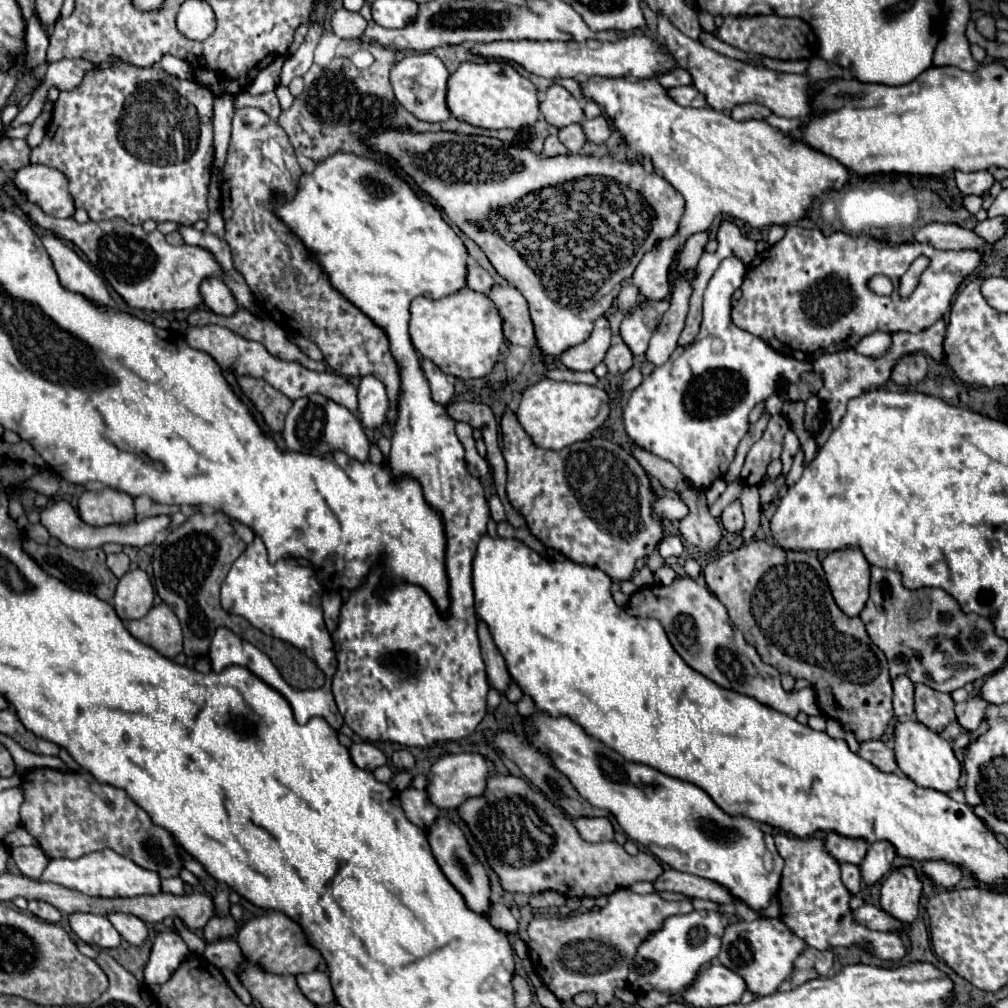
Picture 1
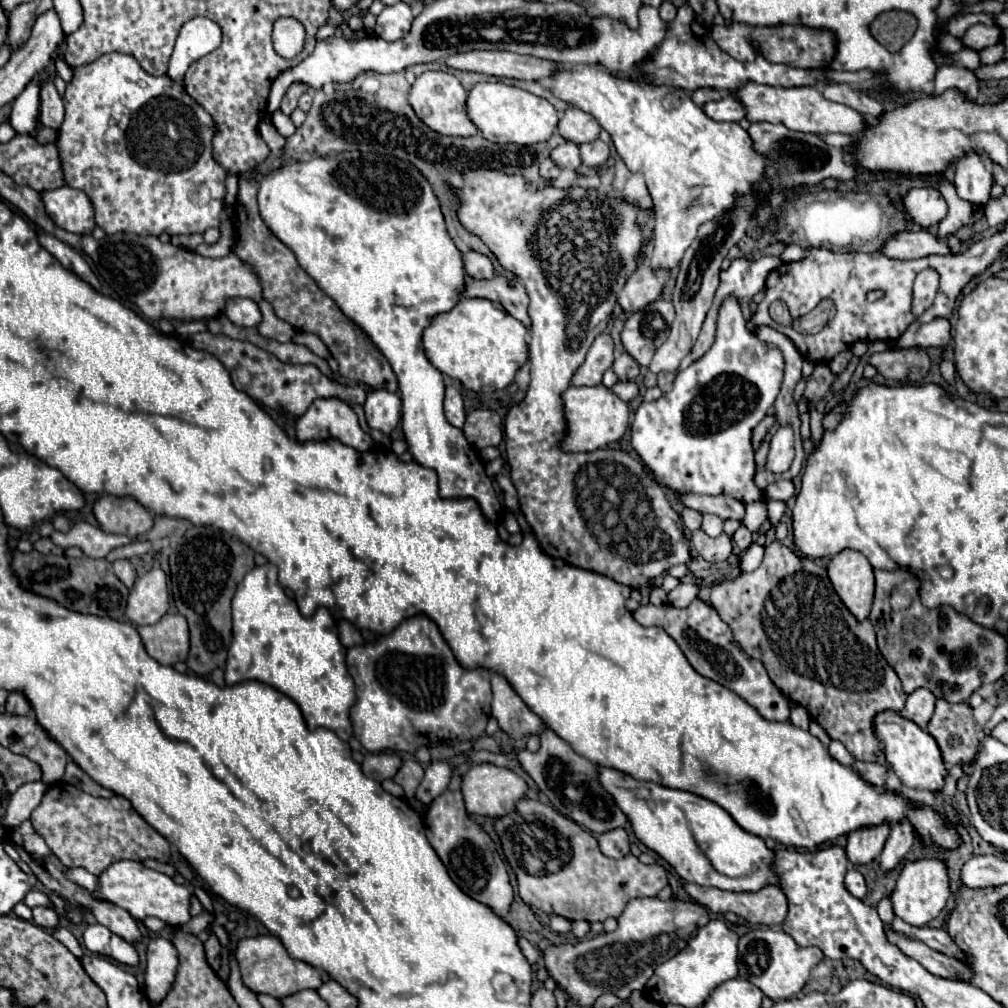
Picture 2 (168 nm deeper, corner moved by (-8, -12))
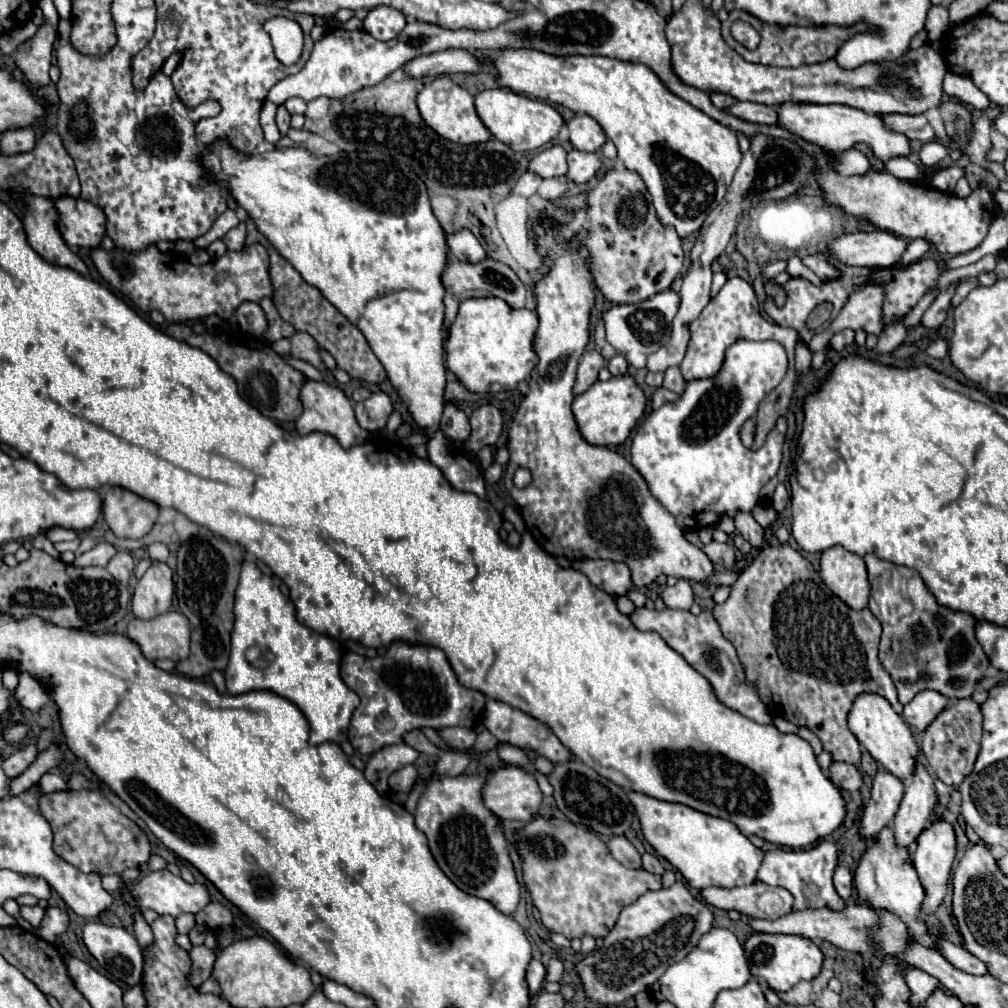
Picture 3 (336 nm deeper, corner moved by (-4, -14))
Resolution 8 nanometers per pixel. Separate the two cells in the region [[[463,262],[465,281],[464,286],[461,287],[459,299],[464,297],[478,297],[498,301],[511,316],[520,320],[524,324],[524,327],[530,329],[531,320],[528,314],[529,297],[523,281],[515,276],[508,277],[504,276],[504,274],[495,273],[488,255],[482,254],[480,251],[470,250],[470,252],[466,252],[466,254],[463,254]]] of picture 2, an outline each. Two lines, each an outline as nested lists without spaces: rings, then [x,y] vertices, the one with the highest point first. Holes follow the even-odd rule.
[[[470,250],[463,254],[465,275],[477,279],[493,278],[495,274],[492,262],[488,255],[480,251]]]
[[[495,273],[493,278],[477,279],[465,275],[464,286],[461,287],[459,299],[464,297],[487,298],[498,301],[511,316],[520,320],[524,327],[530,329],[529,297],[525,284],[515,276],[508,277],[504,274]]]

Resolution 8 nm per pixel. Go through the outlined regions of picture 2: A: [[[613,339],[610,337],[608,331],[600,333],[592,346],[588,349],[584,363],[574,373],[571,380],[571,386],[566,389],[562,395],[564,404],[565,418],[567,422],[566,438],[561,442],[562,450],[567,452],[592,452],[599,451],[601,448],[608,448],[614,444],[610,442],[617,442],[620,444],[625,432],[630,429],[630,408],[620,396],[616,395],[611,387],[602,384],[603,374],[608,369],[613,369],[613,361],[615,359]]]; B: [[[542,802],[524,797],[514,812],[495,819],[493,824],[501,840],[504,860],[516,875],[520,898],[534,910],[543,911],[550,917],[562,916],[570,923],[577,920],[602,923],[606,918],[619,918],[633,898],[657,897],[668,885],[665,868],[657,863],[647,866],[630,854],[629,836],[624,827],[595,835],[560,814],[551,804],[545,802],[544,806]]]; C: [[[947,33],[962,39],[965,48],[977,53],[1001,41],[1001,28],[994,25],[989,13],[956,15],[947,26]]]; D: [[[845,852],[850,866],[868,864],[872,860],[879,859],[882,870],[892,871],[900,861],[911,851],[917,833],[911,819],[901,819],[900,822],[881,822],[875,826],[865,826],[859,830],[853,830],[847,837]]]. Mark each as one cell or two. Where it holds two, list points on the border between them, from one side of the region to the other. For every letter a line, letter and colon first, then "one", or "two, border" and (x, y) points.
A: two, border (601, 384), (588, 386), (571, 385)
B: two, border (597, 835), (596, 839), (599, 848), (609, 857), (619, 858), (629, 855)
C: two, border (993, 25), (981, 22), (974, 23), (962, 35), (962, 38)
D: two, border (890, 824), (889, 834), (878, 857)

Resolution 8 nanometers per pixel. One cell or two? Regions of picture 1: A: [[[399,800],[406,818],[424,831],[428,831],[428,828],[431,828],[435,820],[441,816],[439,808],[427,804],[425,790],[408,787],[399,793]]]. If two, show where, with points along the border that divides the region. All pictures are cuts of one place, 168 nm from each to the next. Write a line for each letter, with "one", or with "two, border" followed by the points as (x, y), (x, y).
A: one

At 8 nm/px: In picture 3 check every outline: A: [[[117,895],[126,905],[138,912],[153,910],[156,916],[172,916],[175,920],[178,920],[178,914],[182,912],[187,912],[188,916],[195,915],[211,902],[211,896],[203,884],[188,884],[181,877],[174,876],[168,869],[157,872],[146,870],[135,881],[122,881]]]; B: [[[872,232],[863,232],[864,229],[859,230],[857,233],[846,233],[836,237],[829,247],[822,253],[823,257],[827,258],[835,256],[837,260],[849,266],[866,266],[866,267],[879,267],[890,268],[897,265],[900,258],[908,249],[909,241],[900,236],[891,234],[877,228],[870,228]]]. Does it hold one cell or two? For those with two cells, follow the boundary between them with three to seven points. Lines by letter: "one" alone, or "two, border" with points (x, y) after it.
A: one
B: one

